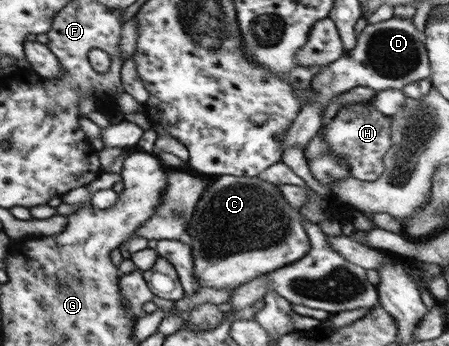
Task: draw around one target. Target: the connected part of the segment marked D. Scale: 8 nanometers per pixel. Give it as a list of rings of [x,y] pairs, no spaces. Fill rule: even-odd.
[[[393,16],[376,24],[368,24],[360,35],[357,35],[354,49],[345,52],[330,65],[321,66],[316,77],[312,79],[312,90],[315,93],[312,95],[313,100],[301,108],[287,132],[279,137],[283,151],[290,146],[299,147],[304,151],[307,143],[322,127],[321,119],[325,107],[346,91],[358,86],[369,87],[376,91],[390,88],[402,90],[406,85],[420,79],[428,79],[431,69],[424,39],[425,35],[416,29],[411,19]]]

